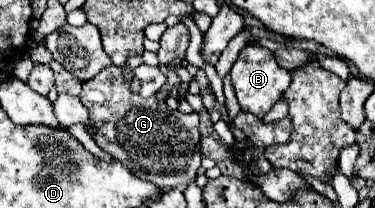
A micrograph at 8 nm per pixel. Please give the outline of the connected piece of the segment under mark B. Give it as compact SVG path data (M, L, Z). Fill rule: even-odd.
M247 44L239 52L239 58L235 60L231 68L231 78L233 78L233 88L235 88L241 110L251 112L257 118L263 118L291 84L291 72L285 68L279 68L273 52L259 44Z

